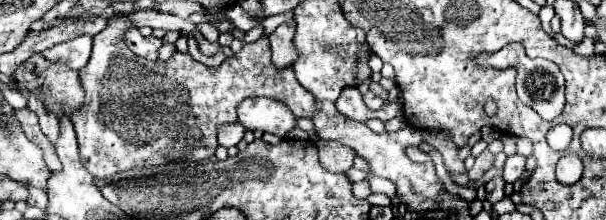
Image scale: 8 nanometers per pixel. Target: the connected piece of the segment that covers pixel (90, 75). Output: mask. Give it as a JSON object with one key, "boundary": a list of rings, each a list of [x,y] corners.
{"boundary":[[[113,19],[105,27],[105,31],[97,33],[93,39],[93,53],[85,69],[81,69],[79,79],[85,89],[85,103],[73,111],[71,121],[75,125],[79,155],[83,167],[95,179],[107,179],[115,173],[141,169],[141,167],[157,167],[167,163],[195,163],[205,161],[215,155],[217,149],[217,127],[223,123],[238,121],[235,117],[237,105],[247,97],[269,97],[277,99],[297,115],[311,117],[315,113],[315,97],[305,91],[295,79],[293,69],[275,69],[271,63],[269,39],[261,37],[255,43],[247,43],[239,53],[227,57],[221,67],[207,67],[189,53],[175,51],[167,61],[147,61],[133,55],[123,43],[123,33],[127,27],[133,27],[125,19]]]}

